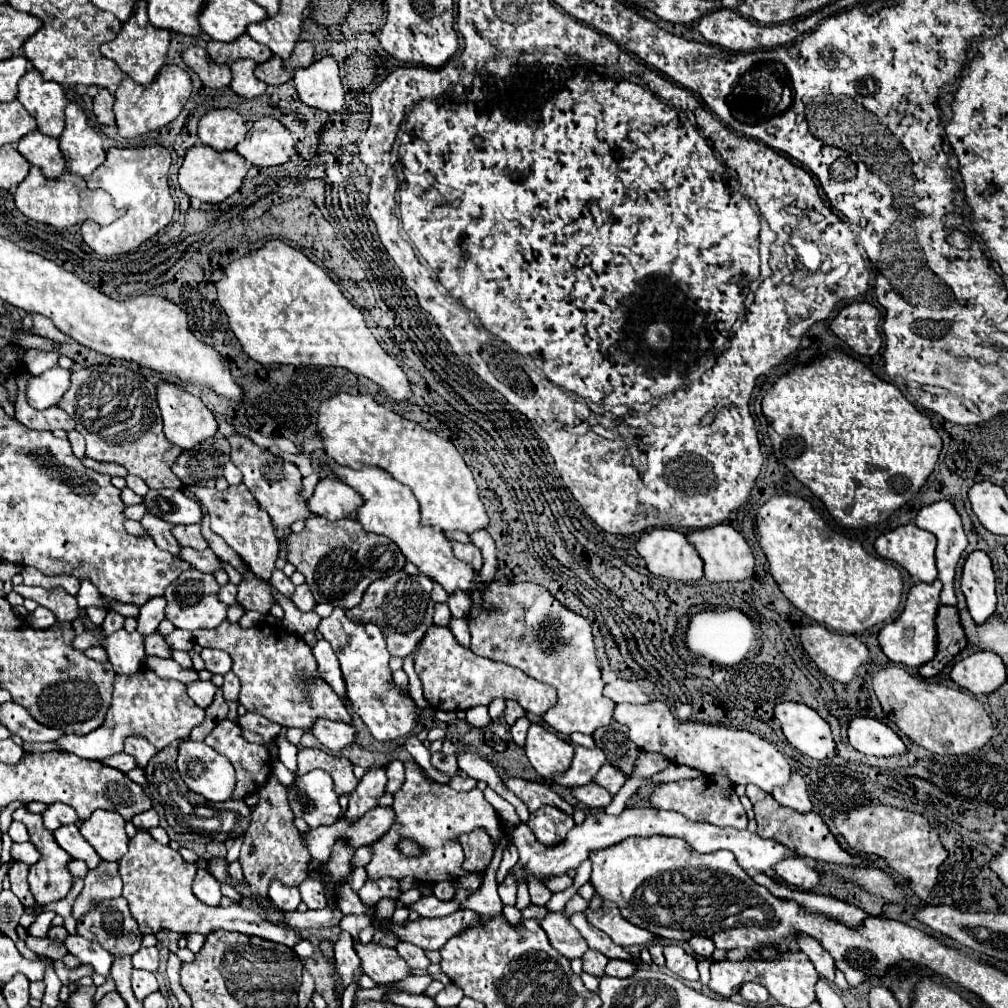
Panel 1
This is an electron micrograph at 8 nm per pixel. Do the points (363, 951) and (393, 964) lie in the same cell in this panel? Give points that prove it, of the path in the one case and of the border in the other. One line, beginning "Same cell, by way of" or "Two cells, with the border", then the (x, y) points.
Same cell, by way of (386, 973)

